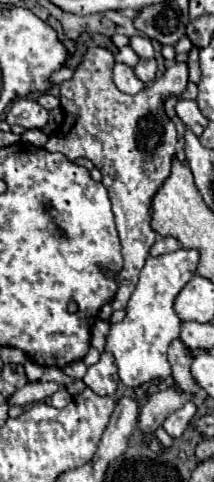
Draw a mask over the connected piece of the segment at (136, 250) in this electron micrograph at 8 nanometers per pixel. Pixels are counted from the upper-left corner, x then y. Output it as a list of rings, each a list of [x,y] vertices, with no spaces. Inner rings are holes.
[[[98,45],[88,47],[74,77],[60,85],[60,105],[66,113],[66,121],[44,147],[48,151],[64,153],[68,159],[90,159],[102,173],[102,183],[110,193],[124,257],[124,269],[116,277],[118,293],[114,295],[112,307],[124,309],[136,287],[148,251],[156,241],[156,233],[150,227],[150,203],[156,189],[168,179],[176,153],[176,127],[164,113],[164,95],[180,95],[186,89],[188,63],[174,63],[160,79],[136,95],[126,95],[116,89],[112,81],[114,63],[114,53],[108,49]]]

